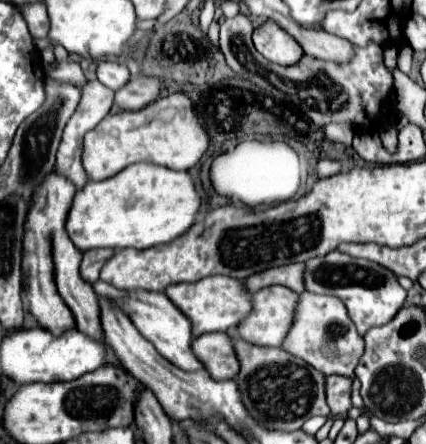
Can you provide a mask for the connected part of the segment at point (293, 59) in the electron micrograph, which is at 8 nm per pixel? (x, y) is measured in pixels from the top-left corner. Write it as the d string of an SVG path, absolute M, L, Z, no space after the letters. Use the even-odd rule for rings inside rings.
M267 21L255 29L253 43L265 59L277 65L297 65L301 55L305 55L301 45L297 45L297 41L293 41L293 37L289 37L289 33L273 21Z

